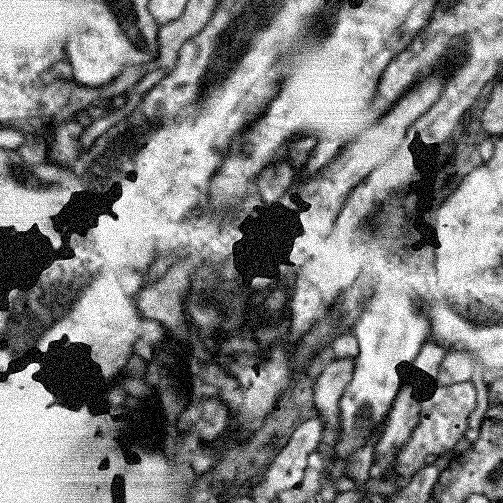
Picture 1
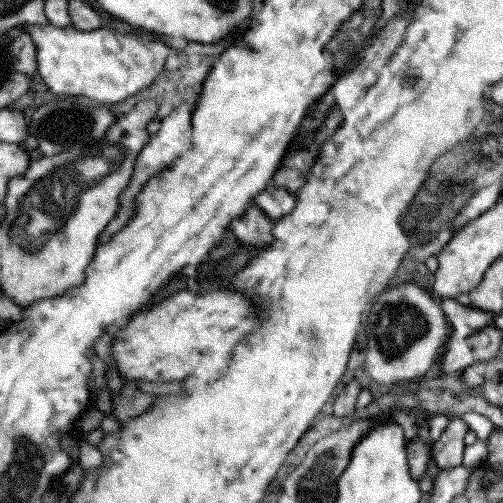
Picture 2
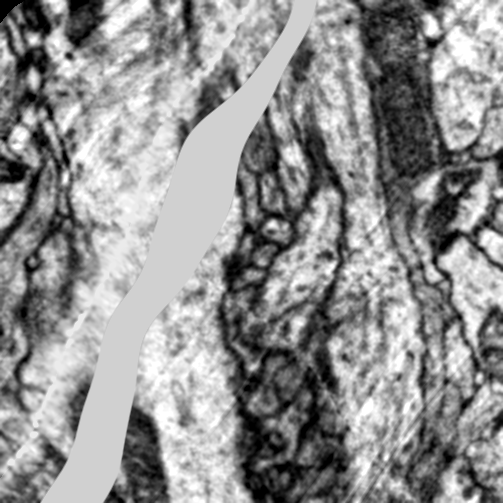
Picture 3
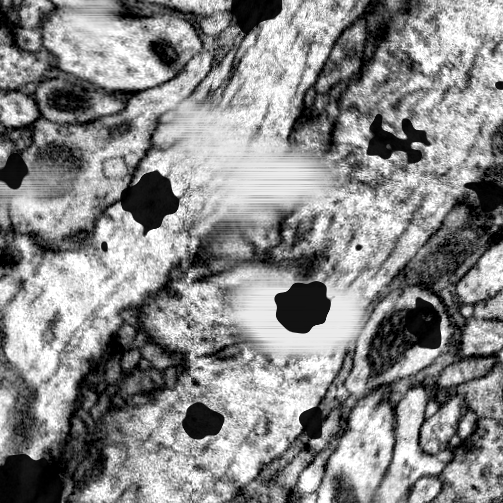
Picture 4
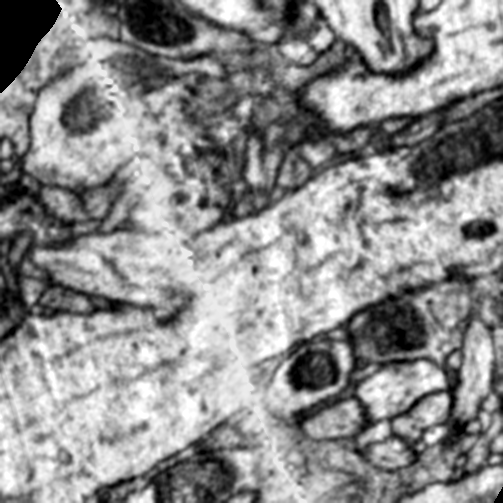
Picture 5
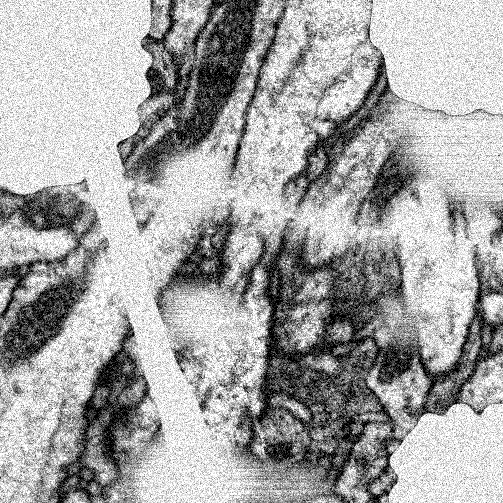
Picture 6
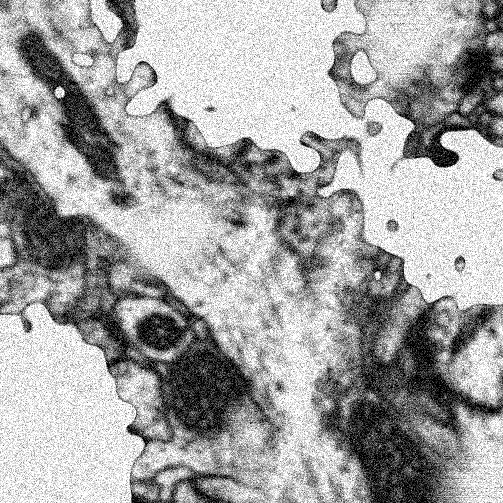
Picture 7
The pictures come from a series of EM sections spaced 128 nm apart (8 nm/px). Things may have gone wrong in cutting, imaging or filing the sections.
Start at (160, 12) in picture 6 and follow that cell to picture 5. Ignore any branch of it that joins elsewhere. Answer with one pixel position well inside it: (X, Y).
(80, 138)

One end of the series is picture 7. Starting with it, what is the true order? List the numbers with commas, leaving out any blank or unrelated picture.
7, 5, 2, 4, 3, 1, 6

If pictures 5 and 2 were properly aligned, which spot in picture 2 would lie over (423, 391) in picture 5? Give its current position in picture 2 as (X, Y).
(476, 265)

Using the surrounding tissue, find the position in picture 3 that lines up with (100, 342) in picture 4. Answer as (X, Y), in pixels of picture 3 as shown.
(234, 439)

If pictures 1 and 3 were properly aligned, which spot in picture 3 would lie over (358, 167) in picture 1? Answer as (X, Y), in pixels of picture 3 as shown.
(312, 111)

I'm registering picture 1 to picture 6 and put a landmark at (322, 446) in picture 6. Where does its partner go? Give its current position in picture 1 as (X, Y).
(251, 438)

